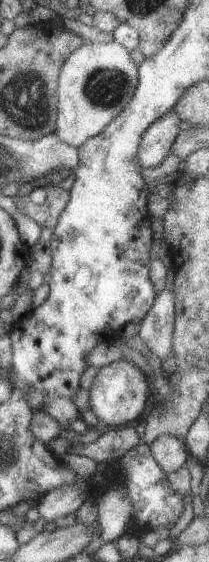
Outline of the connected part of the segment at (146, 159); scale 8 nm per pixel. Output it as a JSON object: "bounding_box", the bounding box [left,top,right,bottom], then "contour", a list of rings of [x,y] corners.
{"bounding_box":[137,109,180,169],"contour":[[[169,109],[143,131],[137,147],[137,163],[142,169],[151,169],[168,156],[173,140],[180,132],[179,122],[177,113]]]}

